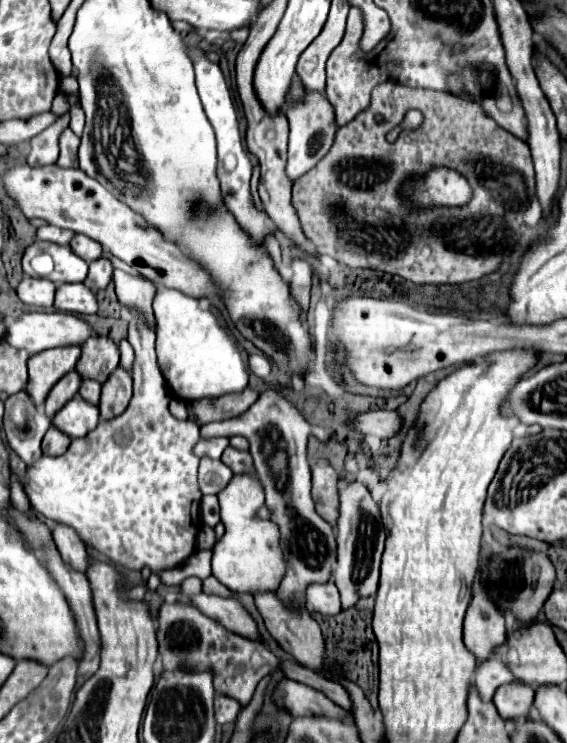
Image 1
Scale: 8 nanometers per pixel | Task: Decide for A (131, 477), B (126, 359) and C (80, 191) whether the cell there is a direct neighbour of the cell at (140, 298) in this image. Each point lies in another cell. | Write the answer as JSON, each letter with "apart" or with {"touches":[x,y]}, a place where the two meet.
{"A":{"touches":[141,316]},"B":"apart","C":{"touches":[149,279]}}

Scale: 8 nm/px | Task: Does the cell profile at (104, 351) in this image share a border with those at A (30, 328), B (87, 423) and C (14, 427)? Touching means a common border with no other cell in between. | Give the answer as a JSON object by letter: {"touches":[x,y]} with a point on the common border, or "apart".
{"A":{"touches":[87,339]},"B":"apart","C":"apart"}

